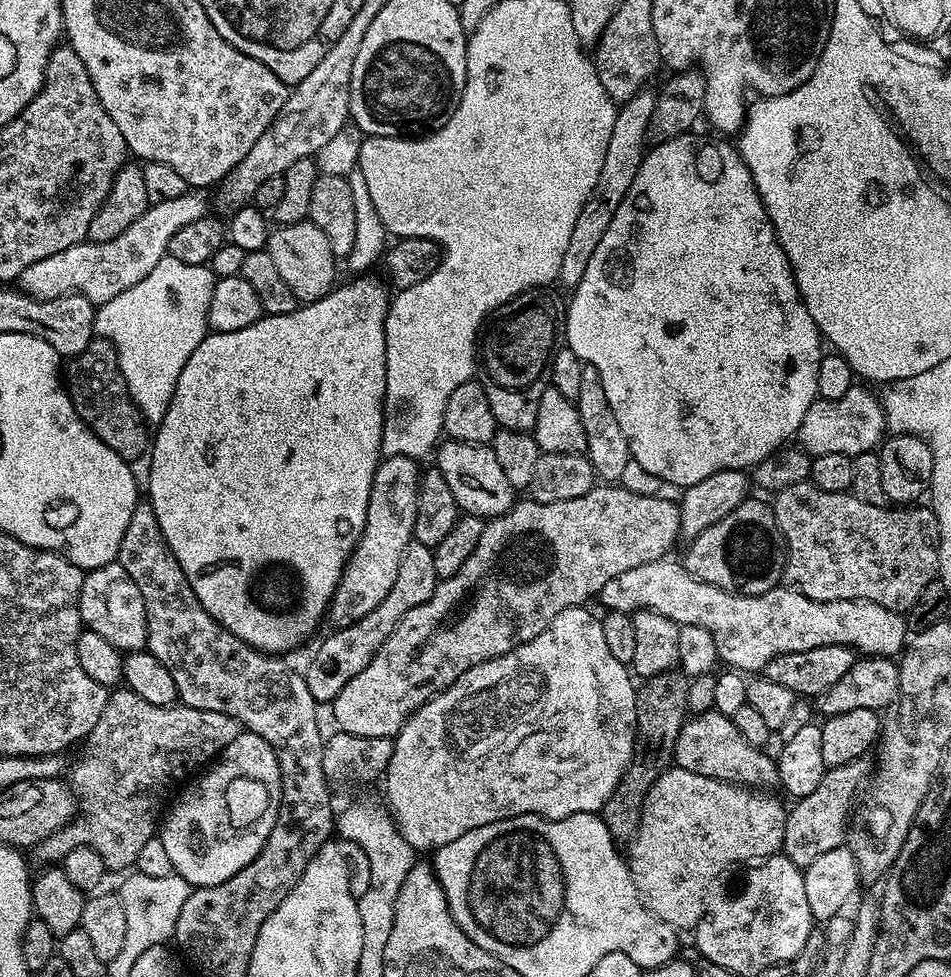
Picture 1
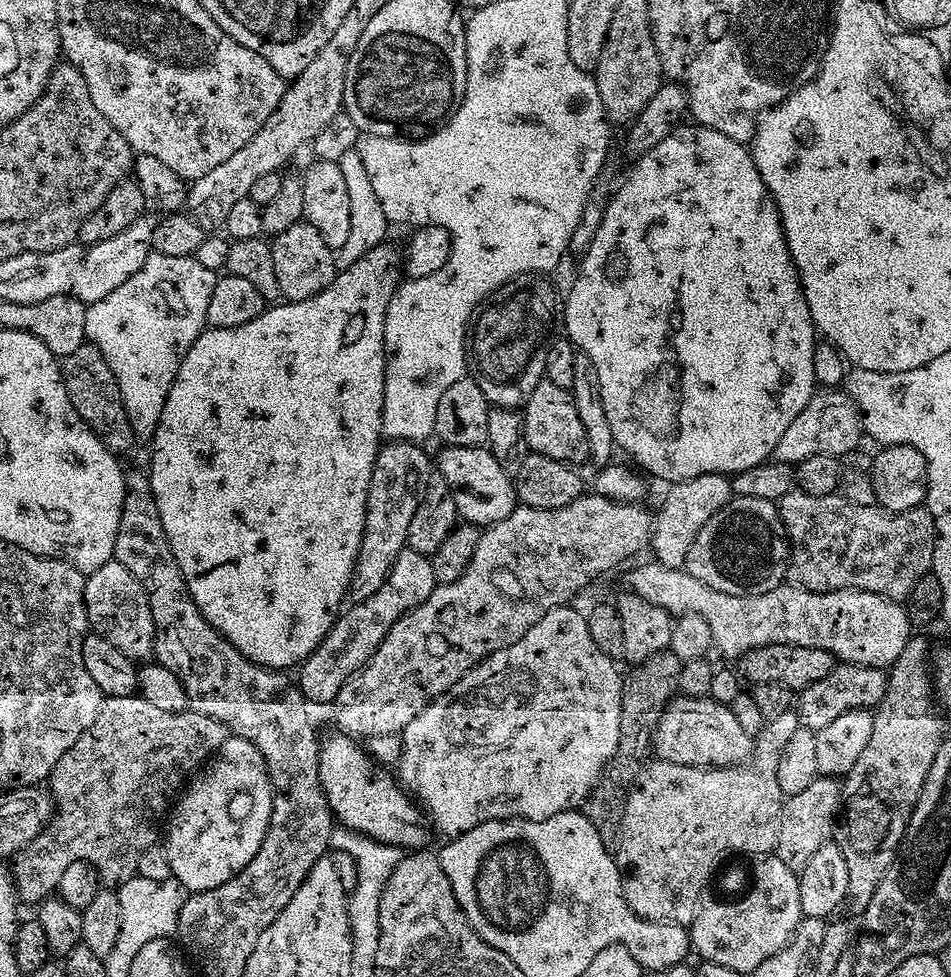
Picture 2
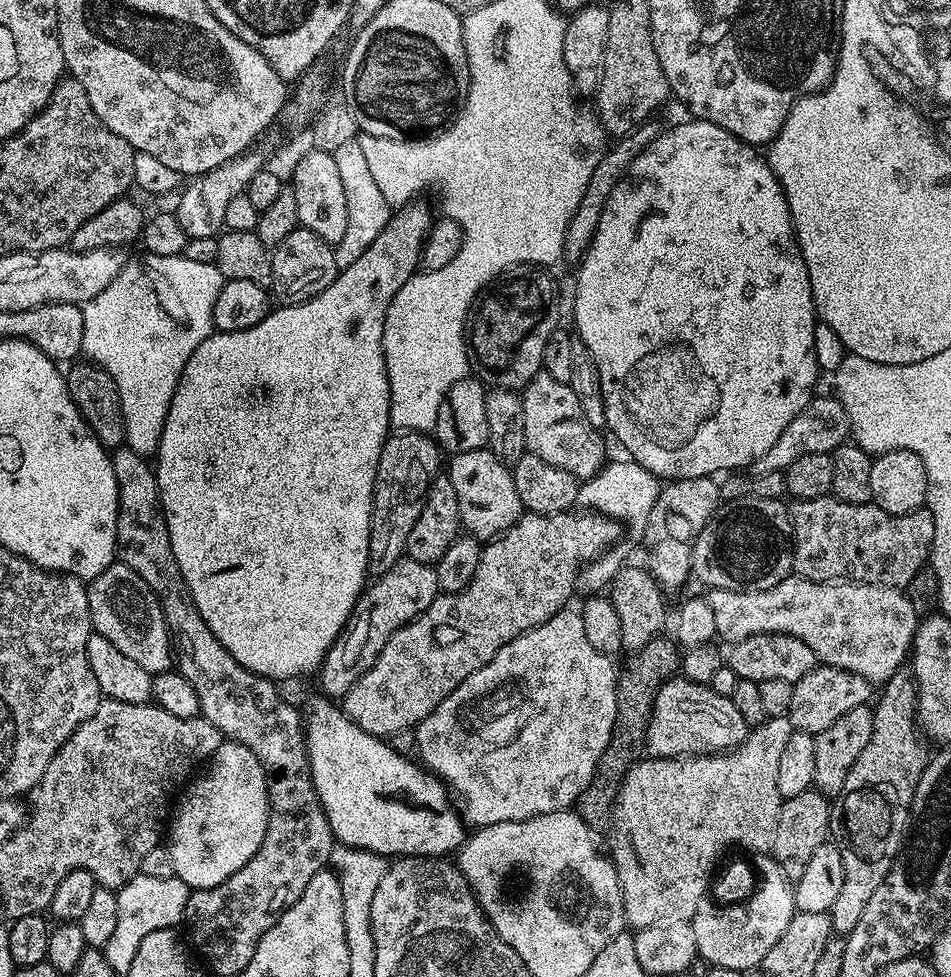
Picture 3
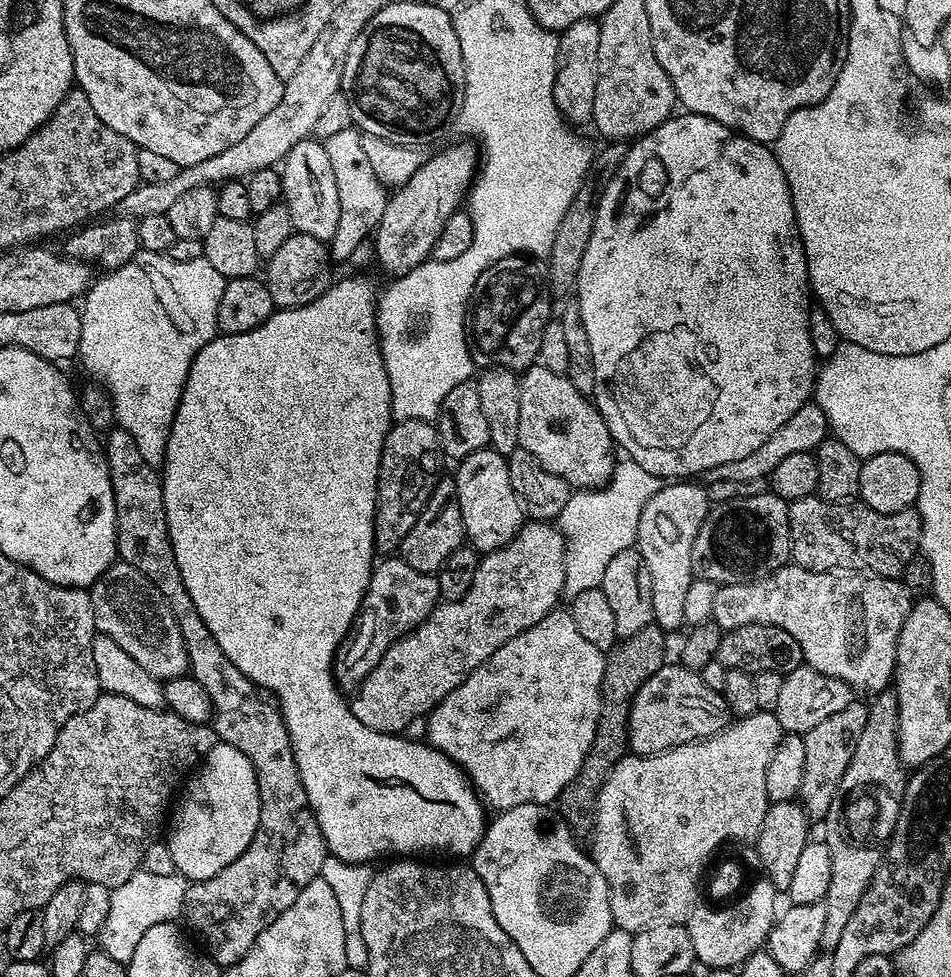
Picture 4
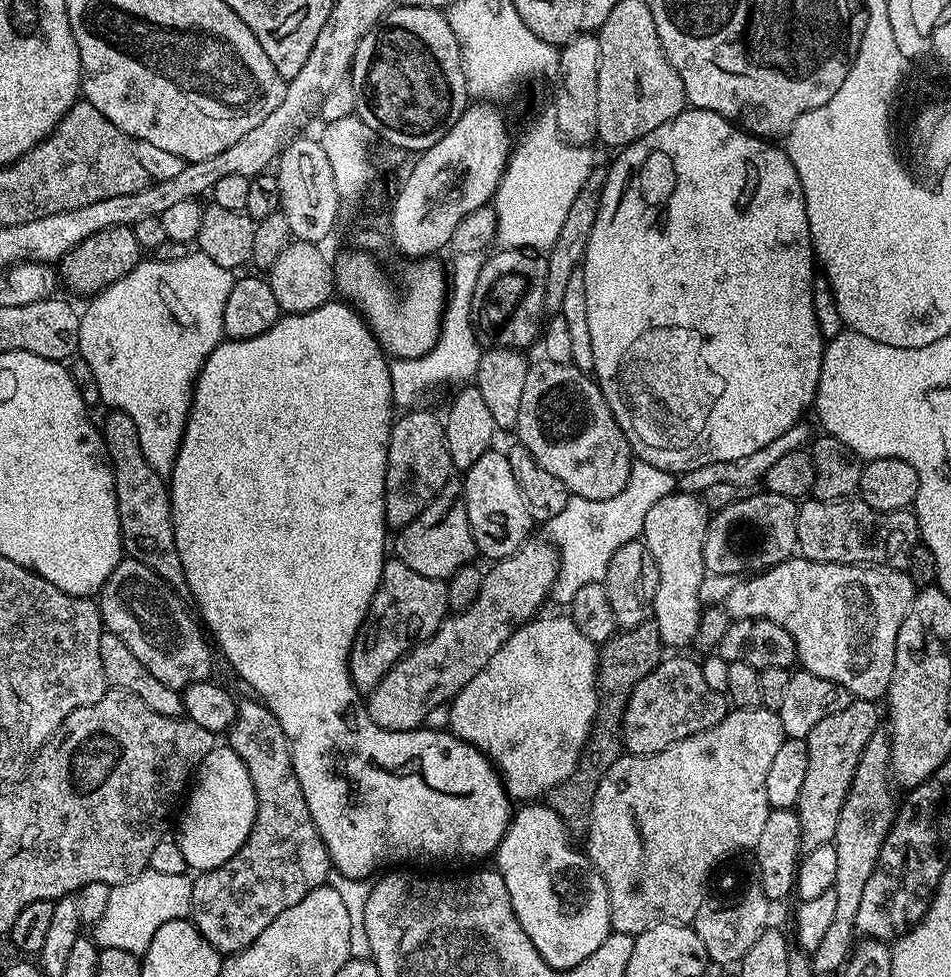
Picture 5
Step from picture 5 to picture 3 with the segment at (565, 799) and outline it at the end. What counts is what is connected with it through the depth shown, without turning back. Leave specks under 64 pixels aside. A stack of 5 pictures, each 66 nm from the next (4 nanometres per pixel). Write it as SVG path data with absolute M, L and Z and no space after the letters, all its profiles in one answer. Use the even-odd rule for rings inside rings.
M661 634L655 636L641 652L635 653L628 664L628 669L621 671L616 678L616 697L618 706L616 707L616 727L620 729L612 740L608 743L608 749L602 754L602 758L596 767L594 778L586 790L576 799L574 811L577 816L583 818L588 823L588 827L593 833L607 833L612 823L612 810L616 807L616 795L620 789L620 784L624 780L629 768L634 763L632 752L641 751L646 740L648 731L648 719L654 706L654 698L658 690L671 680L673 676L680 672L680 662L682 659L681 649L675 639ZM623 728L628 728L628 732L623 732Z

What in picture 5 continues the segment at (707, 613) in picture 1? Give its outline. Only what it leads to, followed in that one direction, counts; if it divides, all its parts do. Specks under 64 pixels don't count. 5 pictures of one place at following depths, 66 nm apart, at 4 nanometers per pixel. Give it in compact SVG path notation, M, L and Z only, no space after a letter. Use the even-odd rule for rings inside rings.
M796 554L793 555L791 560L783 560L780 564L775 564L774 567L767 568L765 572L757 572L749 575L747 578L741 579L740 584L734 586L734 590L730 590L726 607L729 616L733 620L769 620L778 626L782 626L782 630L786 630L786 634L790 634L790 638L794 638L796 659L803 671L810 674L818 674L818 678L830 678L830 682L838 682L838 686L846 686L846 690L851 692L855 699L880 702L887 697L890 678L894 674L894 650L898 642L898 630L902 626L902 622L914 602L917 591L918 585L908 577L907 571L901 570L896 566L823 564L822 562L814 562L813 560L805 560L803 556Z

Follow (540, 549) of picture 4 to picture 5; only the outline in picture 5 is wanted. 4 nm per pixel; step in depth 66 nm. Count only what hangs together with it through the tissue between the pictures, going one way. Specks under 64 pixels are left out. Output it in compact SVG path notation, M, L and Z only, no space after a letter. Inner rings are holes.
M529 538L514 555L495 561L491 567L484 572L482 590L474 603L463 612L445 616L440 629L429 640L423 640L408 651L384 675L382 682L367 693L366 707L377 726L397 734L408 734L424 724L430 710L451 702L466 682L498 654L512 633L541 611L539 608L544 599L549 599L556 581L560 556L547 539Z

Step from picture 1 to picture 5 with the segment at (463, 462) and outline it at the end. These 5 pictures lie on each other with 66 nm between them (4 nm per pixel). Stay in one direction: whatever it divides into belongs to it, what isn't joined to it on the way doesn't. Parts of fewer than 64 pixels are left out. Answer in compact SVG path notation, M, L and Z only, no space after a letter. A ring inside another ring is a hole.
M496 451L482 454L474 466L467 468L462 479L464 505L477 553L481 557L489 556L492 562L514 555L529 539L531 532L528 531L534 527L530 510L522 498L522 490L518 490L518 482L514 482L514 470L510 470L508 457L503 451Z

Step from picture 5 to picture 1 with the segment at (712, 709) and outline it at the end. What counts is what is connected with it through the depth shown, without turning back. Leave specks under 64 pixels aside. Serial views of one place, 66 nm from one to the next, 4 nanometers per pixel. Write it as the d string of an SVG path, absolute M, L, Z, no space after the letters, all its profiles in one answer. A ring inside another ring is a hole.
M718 711L697 712L685 719L682 730L674 742L672 759L675 767L690 770L694 774L702 774L706 778L721 780L727 784L742 784L753 790L772 790L780 783L780 775L776 769L775 759L759 748L750 746L742 734L738 734L738 726L730 716L723 716Z

